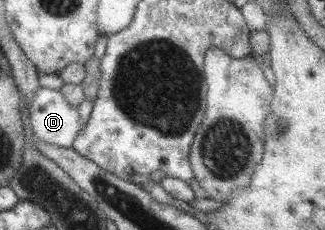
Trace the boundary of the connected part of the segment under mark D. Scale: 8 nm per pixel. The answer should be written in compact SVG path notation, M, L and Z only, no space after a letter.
M38 87L29 103L28 121L35 139L56 147L72 146L80 130L77 107L71 107L58 89Z

